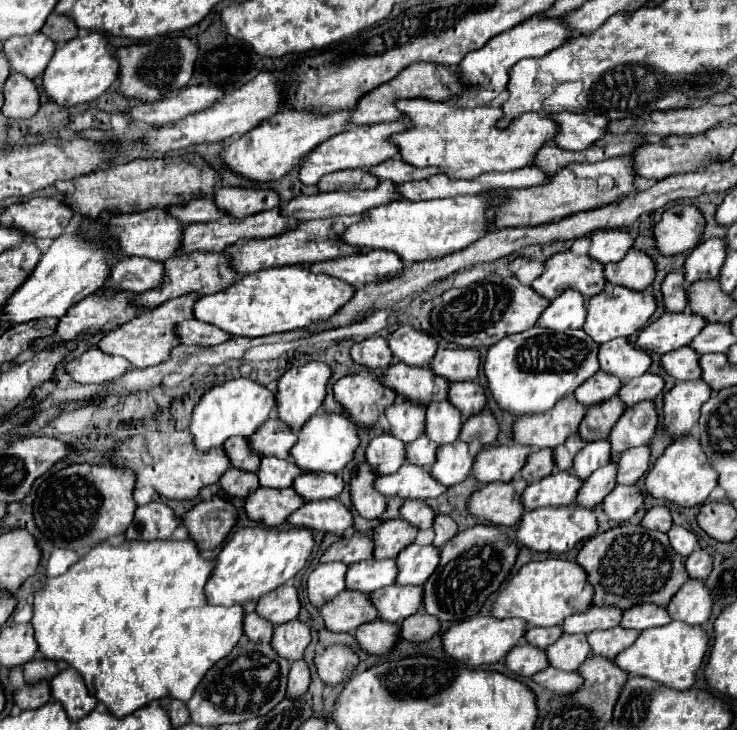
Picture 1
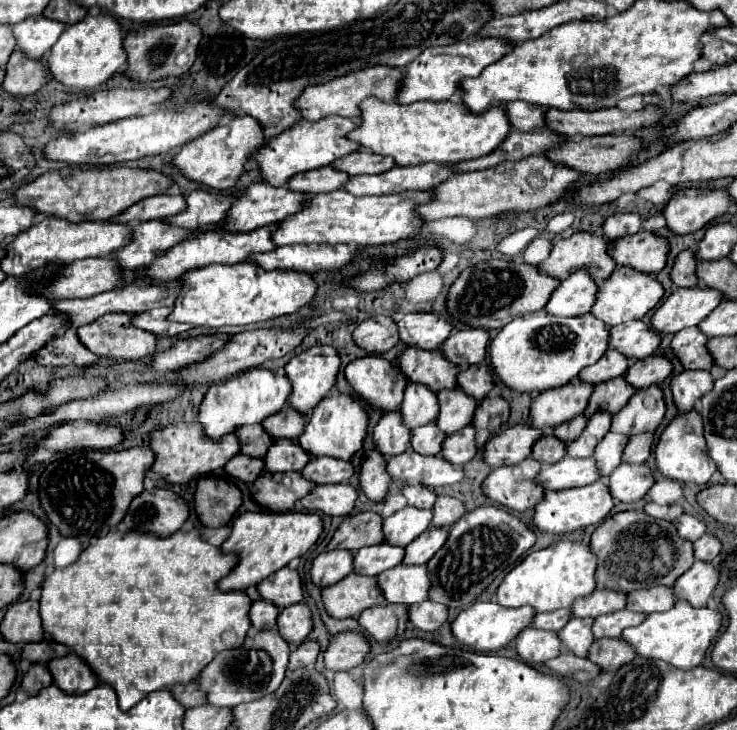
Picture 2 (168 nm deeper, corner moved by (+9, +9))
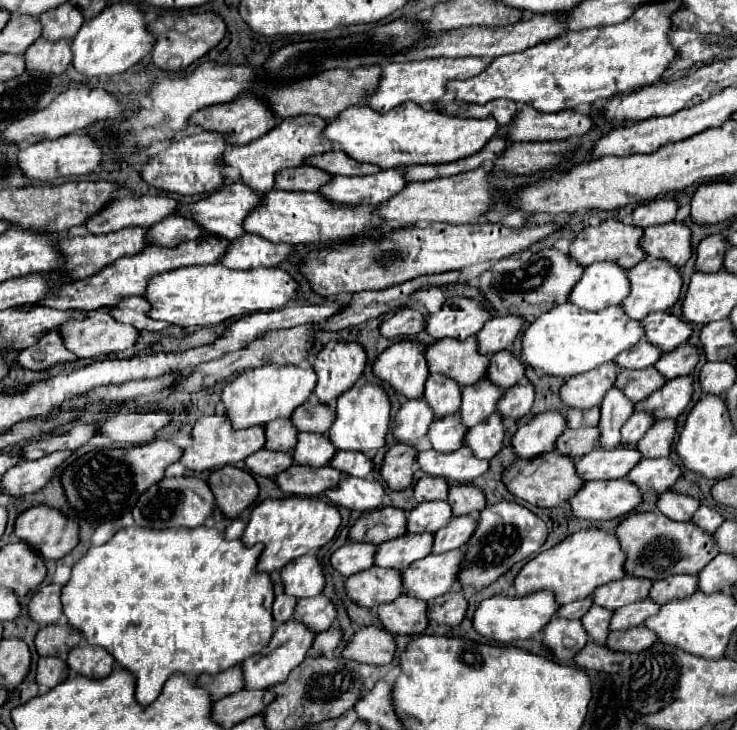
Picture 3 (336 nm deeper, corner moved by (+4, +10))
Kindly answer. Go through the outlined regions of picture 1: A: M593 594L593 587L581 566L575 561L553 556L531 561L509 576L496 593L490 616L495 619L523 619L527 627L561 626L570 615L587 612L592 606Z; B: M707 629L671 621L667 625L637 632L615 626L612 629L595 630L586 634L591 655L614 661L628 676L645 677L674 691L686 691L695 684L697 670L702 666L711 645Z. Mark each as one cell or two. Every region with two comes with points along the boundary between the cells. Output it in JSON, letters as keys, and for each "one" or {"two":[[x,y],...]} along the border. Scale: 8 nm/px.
{"A":"one","B":{"two":[[640,632],[634,641],[624,648],[614,660]]}}

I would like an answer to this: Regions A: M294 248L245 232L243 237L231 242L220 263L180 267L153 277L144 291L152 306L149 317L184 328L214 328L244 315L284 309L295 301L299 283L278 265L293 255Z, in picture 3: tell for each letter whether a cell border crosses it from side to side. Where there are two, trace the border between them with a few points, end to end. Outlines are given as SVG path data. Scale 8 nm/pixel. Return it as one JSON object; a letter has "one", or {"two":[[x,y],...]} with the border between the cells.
{"A":{"two":[[221,261],[230,268],[236,269],[277,267]]}}

